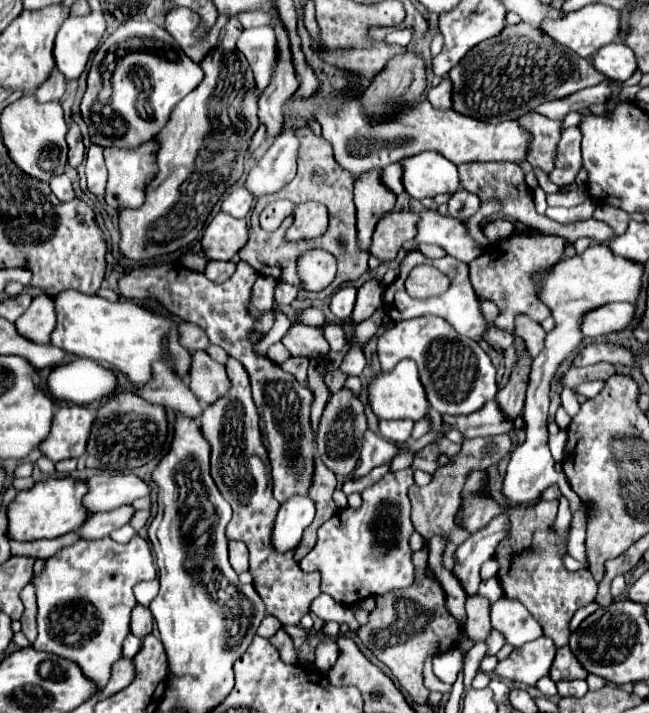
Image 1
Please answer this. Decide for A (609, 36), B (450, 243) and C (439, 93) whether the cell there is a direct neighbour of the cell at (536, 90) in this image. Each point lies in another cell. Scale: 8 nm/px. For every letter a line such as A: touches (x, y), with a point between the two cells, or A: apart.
A: touches (563, 44)
B: apart
C: touches (452, 92)

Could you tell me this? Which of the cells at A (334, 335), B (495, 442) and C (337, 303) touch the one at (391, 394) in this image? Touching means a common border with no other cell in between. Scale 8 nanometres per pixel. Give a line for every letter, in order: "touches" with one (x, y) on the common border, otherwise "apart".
A: apart
B: apart
C: apart

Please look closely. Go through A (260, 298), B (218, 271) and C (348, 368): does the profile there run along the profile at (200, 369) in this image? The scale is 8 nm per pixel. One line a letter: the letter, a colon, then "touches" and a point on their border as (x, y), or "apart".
A: apart
B: apart
C: apart

